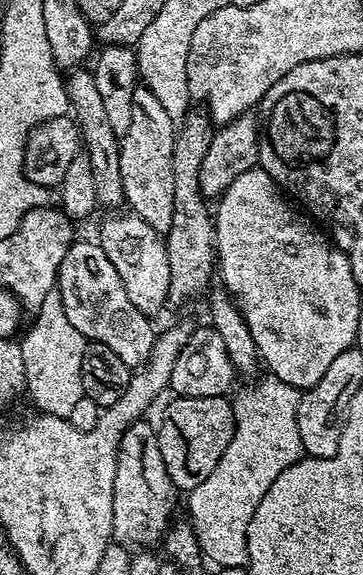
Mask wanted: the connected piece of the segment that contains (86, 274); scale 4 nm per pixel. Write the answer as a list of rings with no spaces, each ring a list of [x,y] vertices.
[[[76,240],[69,245],[66,257],[62,258],[62,262],[59,264],[56,292],[68,322],[88,342],[109,346],[110,350],[113,350],[122,362],[126,362],[129,368],[141,367],[148,361],[157,337],[156,329],[154,330],[151,324],[153,321],[149,318],[149,315],[144,314],[131,303],[126,291],[124,291],[118,272],[114,269],[114,265],[112,265],[99,243]]]

